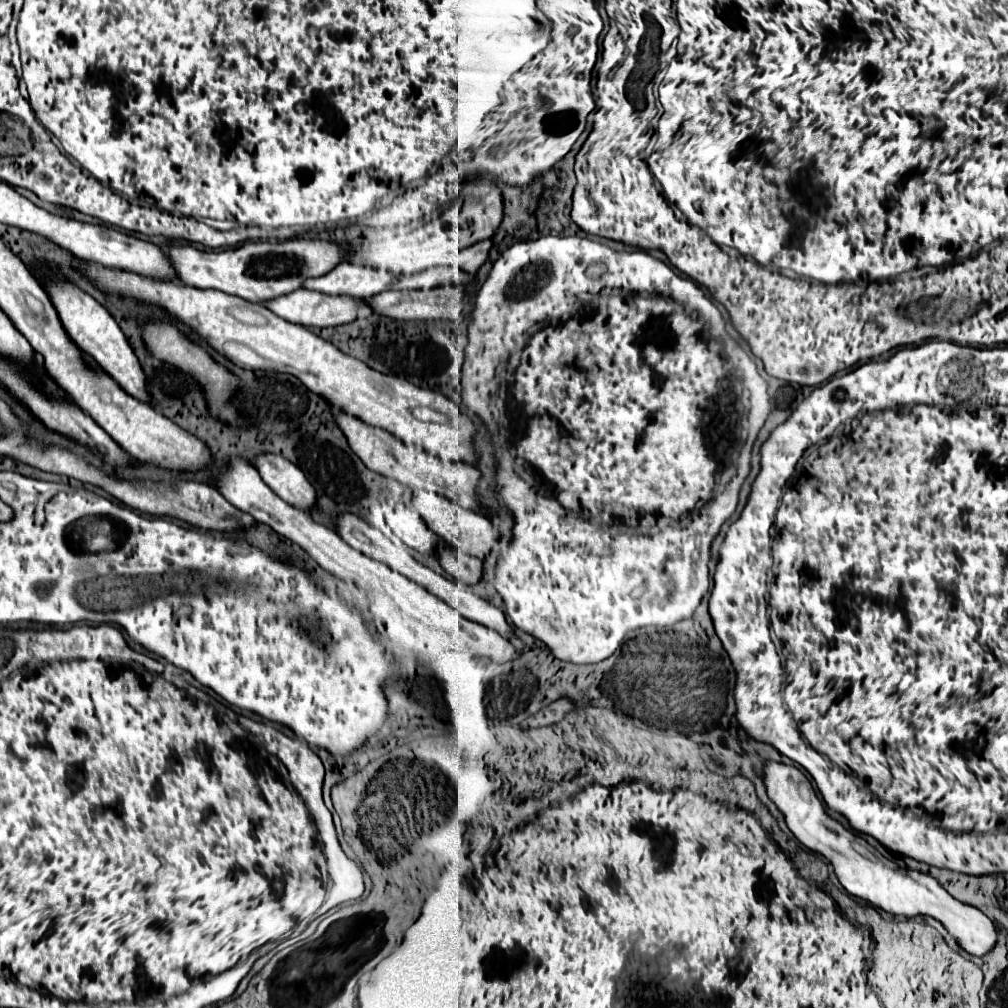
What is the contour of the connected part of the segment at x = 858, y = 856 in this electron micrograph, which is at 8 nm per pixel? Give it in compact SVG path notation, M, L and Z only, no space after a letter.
M771 760L765 762L763 784L769 800L785 816L787 826L795 834L795 838L805 848L823 854L833 864L837 880L851 896L861 898L893 914L933 916L947 928L947 932L955 938L959 948L963 948L973 956L985 956L989 954L989 950L993 950L993 944L997 944L997 930L981 910L951 898L951 894L947 894L947 890L943 890L935 878L909 868L901 868L899 864L887 860L873 846L869 846L865 838L841 826L837 820L829 818L825 814L823 802L815 796L811 782L795 766L787 766Z

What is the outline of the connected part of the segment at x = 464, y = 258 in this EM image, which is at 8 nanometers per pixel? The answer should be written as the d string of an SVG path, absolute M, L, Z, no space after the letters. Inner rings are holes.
M483 240L483 242L477 242L477 244L461 250L461 256L459 256L461 268L465 272L477 272L485 264L491 248L493 248L493 240Z

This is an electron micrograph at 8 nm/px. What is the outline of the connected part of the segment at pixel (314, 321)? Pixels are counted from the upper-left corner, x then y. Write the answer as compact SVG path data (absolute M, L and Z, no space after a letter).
M305 288L273 298L265 306L287 322L317 328L349 324L359 316L359 310L365 308L361 306L361 298L341 298Z

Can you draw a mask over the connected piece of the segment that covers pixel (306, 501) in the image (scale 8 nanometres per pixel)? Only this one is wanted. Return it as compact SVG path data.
M259 454L255 460L261 478L281 500L287 500L291 506L301 506L305 512L315 508L317 496L313 494L313 486L295 464L275 454Z

